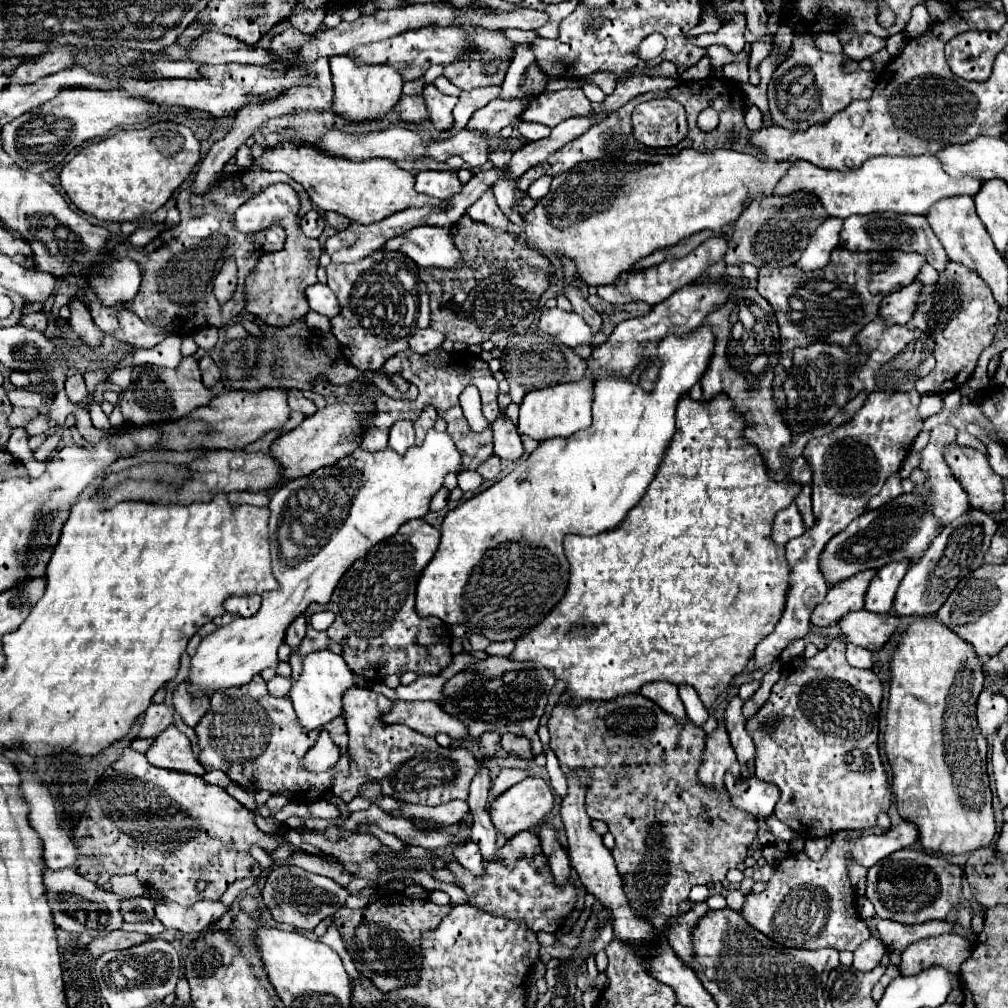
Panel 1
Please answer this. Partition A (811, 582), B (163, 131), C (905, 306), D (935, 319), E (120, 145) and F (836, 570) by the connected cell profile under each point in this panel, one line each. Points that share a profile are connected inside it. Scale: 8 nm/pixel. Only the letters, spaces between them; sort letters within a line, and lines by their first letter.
A
B E
C
D
F

